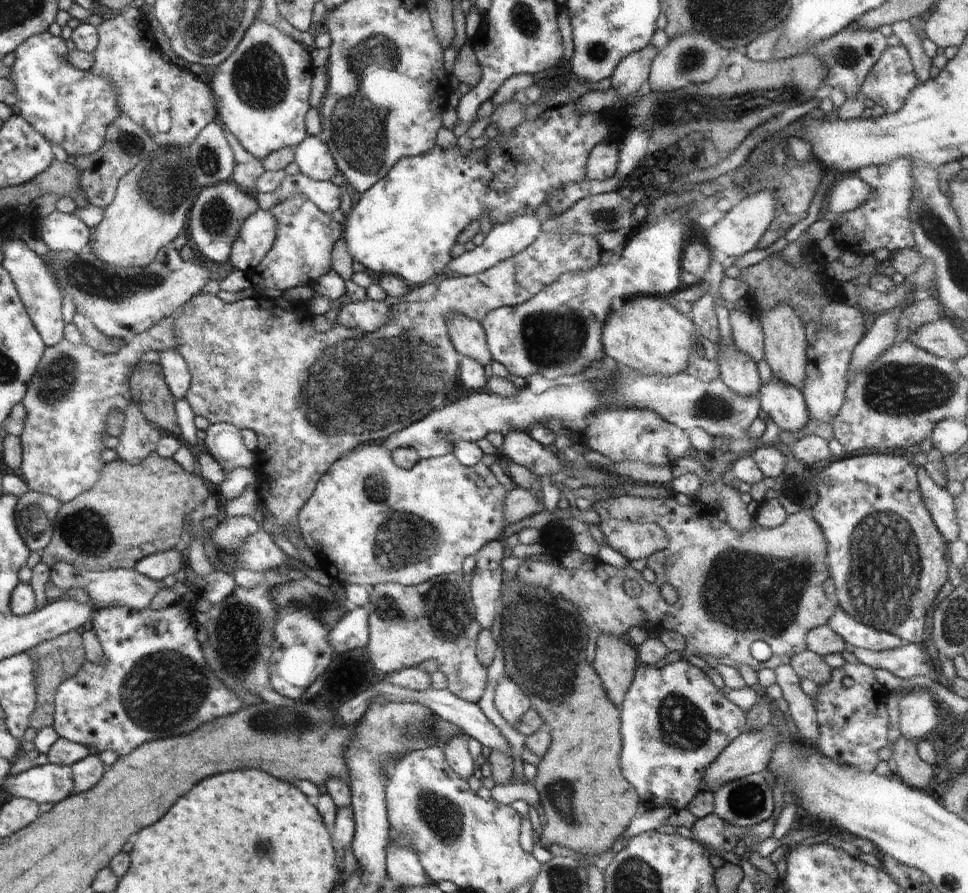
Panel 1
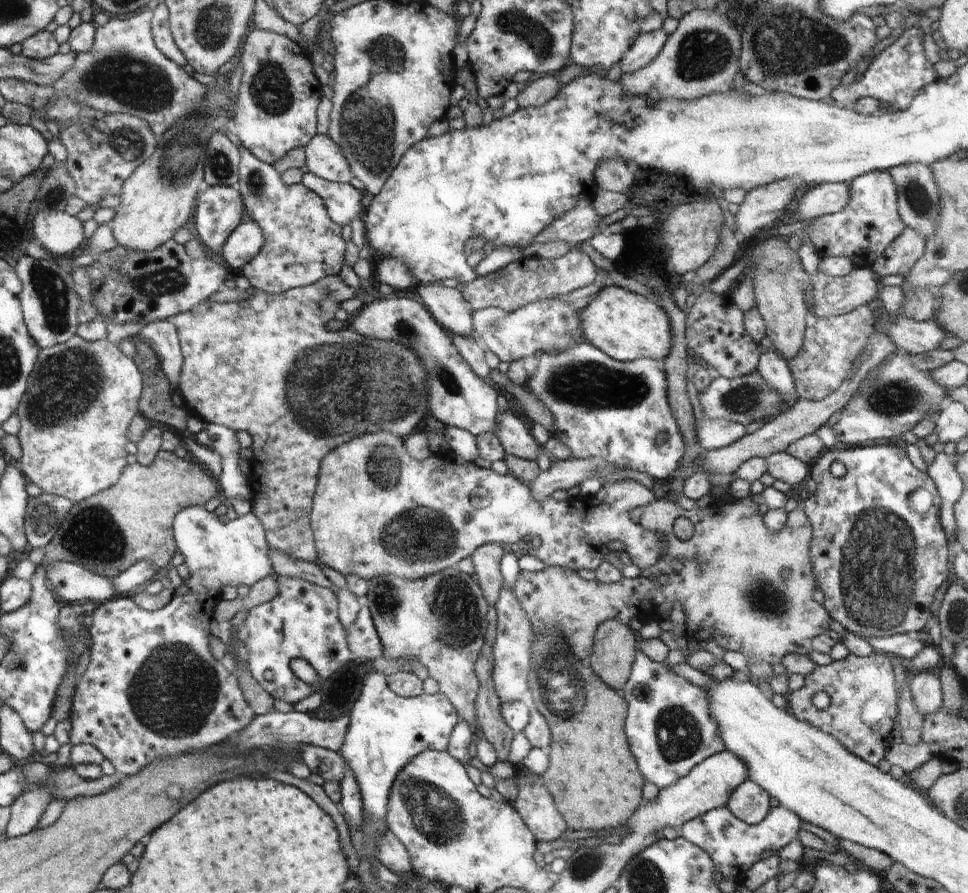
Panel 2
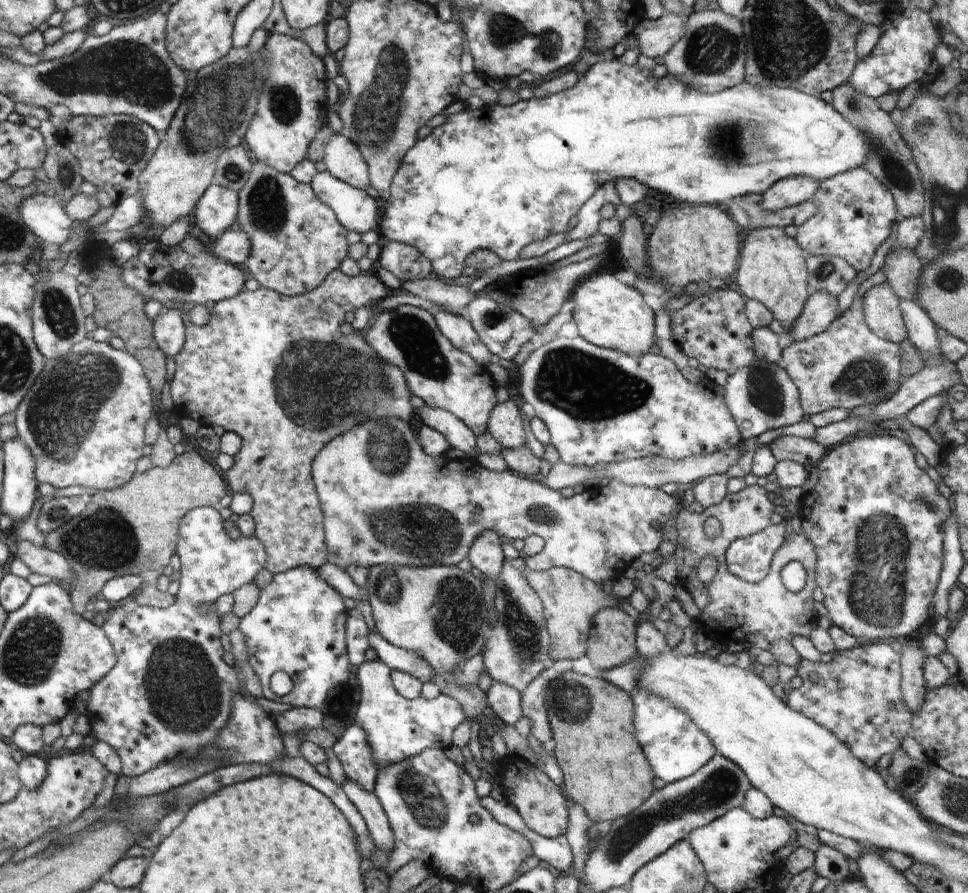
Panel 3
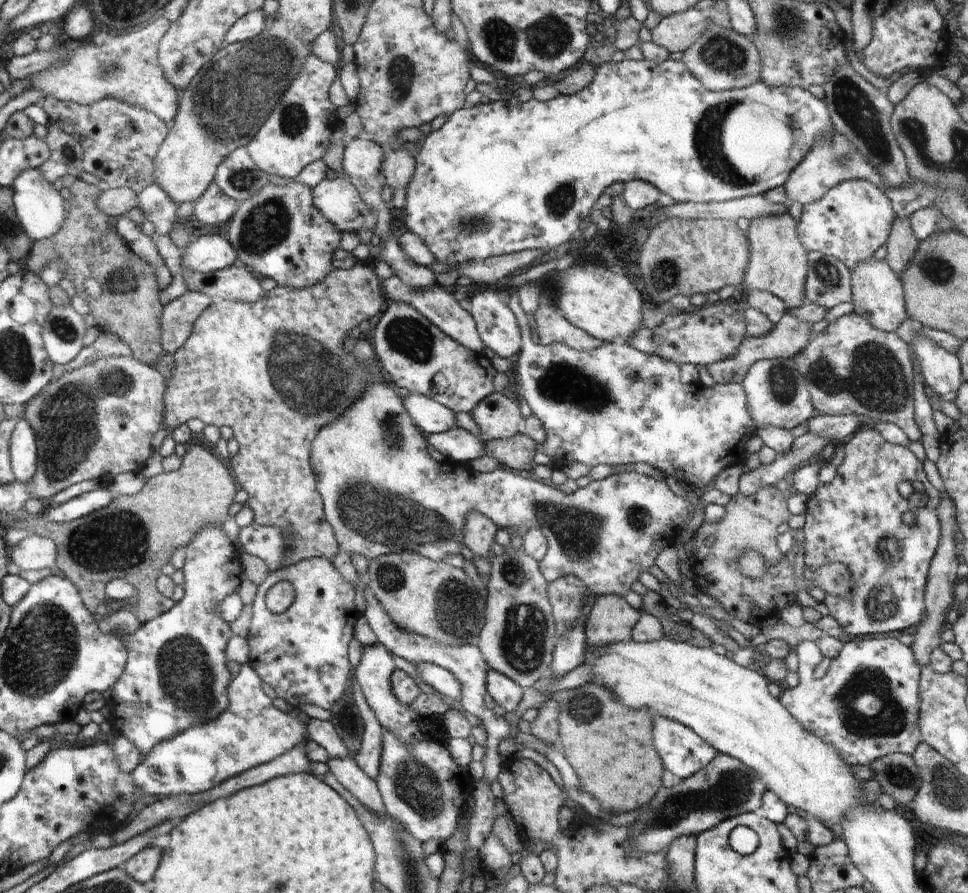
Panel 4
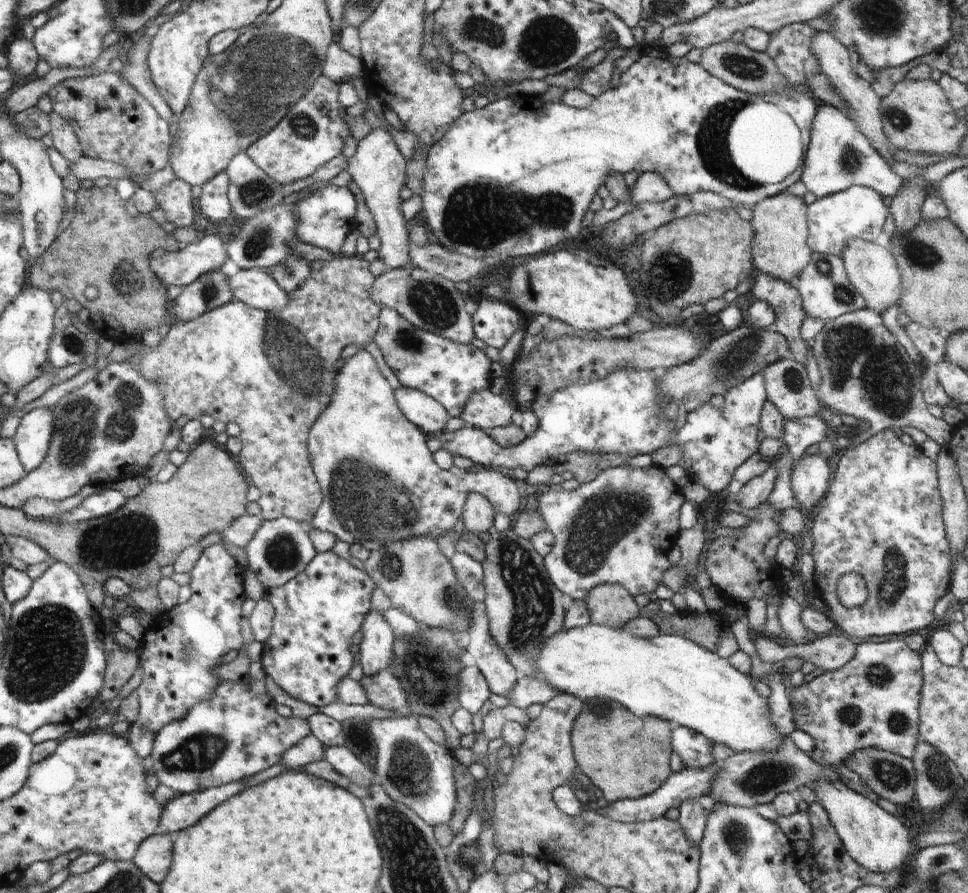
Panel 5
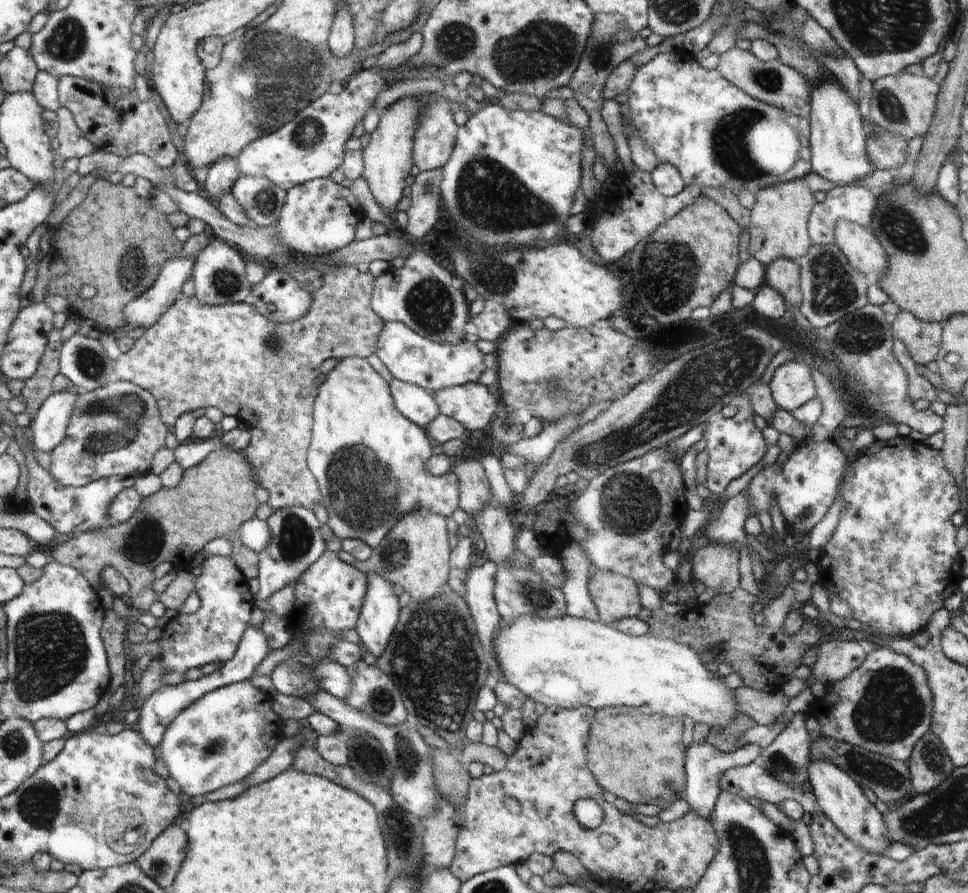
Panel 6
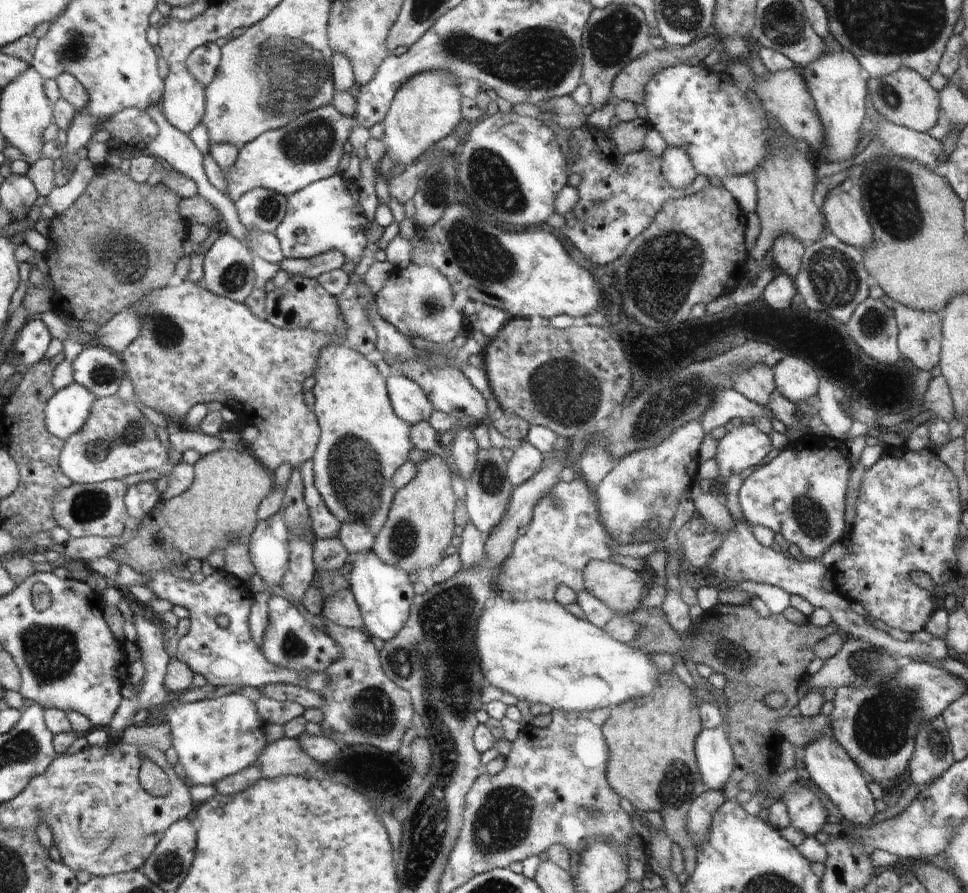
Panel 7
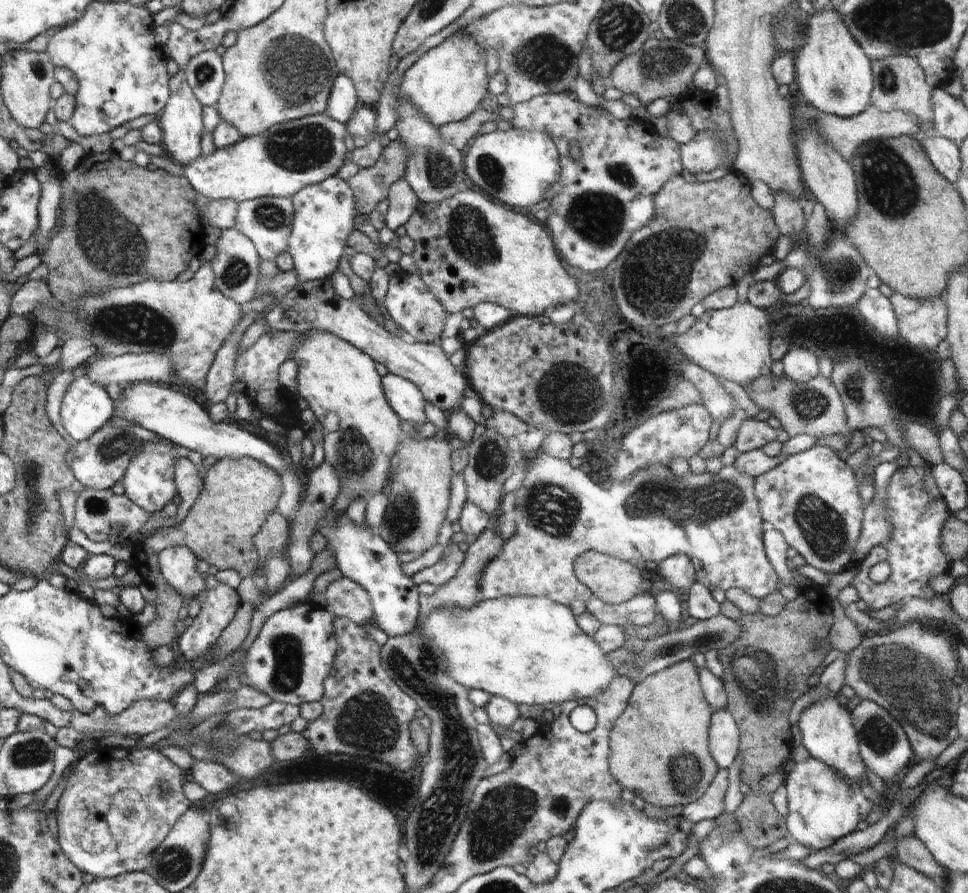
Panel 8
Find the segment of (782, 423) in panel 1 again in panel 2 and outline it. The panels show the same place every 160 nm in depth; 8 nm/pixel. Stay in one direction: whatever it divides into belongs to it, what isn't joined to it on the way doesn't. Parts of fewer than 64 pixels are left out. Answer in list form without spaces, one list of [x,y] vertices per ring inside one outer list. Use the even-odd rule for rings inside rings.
[[[774,349],[762,352],[759,358],[757,371],[767,382],[767,385],[783,396],[787,401],[794,397],[795,384],[787,360]]]

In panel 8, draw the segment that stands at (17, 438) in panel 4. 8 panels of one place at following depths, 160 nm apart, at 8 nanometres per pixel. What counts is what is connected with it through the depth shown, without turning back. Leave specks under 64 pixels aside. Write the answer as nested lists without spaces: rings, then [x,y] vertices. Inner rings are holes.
[[[78,376],[68,384],[58,418],[70,439],[84,441],[91,439],[112,419],[115,408],[105,388],[86,376]]]

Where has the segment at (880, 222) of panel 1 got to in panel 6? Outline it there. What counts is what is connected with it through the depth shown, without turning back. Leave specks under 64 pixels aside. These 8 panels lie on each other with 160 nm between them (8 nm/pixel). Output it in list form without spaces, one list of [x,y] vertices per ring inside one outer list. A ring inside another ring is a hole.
[[[838,185],[826,192],[826,199],[821,203],[816,203],[810,213],[807,222],[807,231],[811,238],[812,245],[829,245],[835,242],[835,226],[839,220],[847,220],[861,224],[870,230],[871,220],[875,214],[879,190],[870,189],[863,186]]]

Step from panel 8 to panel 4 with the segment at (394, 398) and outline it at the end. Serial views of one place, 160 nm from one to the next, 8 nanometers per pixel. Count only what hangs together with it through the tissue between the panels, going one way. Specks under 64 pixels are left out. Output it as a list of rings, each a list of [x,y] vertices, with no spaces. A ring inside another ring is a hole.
[[[408,395],[404,399],[404,406],[414,424],[426,434],[443,433],[457,426],[456,413],[436,402],[431,396]]]

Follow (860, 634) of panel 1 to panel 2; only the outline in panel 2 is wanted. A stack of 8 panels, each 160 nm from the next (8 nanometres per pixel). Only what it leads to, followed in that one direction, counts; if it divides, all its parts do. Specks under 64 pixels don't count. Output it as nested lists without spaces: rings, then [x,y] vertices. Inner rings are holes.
[[[904,633],[887,637],[860,637],[870,643],[874,651],[880,653],[894,654],[906,661],[912,660],[926,646],[928,642],[924,634]]]

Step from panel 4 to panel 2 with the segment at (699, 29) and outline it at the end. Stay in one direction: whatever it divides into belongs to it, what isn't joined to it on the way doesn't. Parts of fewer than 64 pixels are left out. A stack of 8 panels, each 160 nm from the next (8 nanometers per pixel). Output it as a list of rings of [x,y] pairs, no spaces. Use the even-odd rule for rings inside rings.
[[[663,28],[640,33],[619,62],[623,74],[633,73],[650,64],[659,55],[669,36]]]

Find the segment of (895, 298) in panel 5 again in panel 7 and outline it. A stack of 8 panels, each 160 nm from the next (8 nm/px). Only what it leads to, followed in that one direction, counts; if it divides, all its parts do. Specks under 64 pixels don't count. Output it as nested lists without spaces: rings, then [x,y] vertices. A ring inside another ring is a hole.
[[[839,186],[828,190],[822,214],[828,232],[840,242],[846,242],[861,251],[872,246],[874,232],[861,204],[847,192],[842,192]]]

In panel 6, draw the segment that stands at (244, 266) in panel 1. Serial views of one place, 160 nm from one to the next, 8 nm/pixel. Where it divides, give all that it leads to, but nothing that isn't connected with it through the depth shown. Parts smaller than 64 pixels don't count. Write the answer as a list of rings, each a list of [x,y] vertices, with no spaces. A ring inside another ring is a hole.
[[[194,257],[169,258],[161,266],[155,284],[125,308],[126,327],[147,330],[156,324],[169,306],[180,297],[182,284],[191,276],[193,264]]]

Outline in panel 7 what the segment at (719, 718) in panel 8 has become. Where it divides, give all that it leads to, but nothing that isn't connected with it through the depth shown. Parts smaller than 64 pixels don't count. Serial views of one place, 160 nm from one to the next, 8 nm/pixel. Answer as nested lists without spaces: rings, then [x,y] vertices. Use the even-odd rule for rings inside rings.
[[[702,730],[694,742],[696,766],[708,791],[722,790],[734,767],[733,752],[723,730]]]

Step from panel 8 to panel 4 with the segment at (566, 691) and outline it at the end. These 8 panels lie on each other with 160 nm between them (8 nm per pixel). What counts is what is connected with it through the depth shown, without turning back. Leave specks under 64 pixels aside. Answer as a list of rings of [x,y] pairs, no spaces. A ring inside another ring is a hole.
[[[662,637],[660,640],[654,642],[636,642],[633,639],[624,642],[612,643],[608,647],[590,647],[585,650],[585,657],[581,665],[587,667],[591,681],[588,683],[596,683],[601,687],[616,692],[616,696],[620,696],[620,700],[624,700],[626,706],[630,708],[648,708],[652,711],[654,716],[666,717],[667,719],[678,721],[680,724],[691,728],[702,740],[705,740],[710,746],[713,746],[718,753],[722,753],[734,758],[740,762],[746,763],[753,768],[754,774],[765,782],[765,786],[769,788],[768,791],[776,793],[788,806],[794,806],[798,813],[805,816],[812,815],[819,821],[822,821],[828,828],[834,826],[841,826],[843,818],[851,811],[852,807],[856,805],[869,805],[861,801],[856,792],[858,780],[851,773],[851,768],[841,759],[839,752],[823,739],[816,736],[814,733],[809,733],[793,716],[790,714],[778,698],[770,695],[768,691],[768,682],[757,671],[752,671],[748,667],[738,665],[734,659],[726,657],[726,655],[719,655],[714,652],[713,646],[691,645],[684,641],[668,640]]]

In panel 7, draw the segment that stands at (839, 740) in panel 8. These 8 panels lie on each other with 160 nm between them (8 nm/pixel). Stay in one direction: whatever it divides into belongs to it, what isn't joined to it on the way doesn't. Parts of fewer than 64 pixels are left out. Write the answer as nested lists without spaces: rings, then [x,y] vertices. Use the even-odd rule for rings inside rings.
[[[820,736],[804,748],[804,764],[810,781],[833,802],[846,821],[854,825],[870,823],[877,814],[875,799],[868,789],[869,779],[834,739]]]

